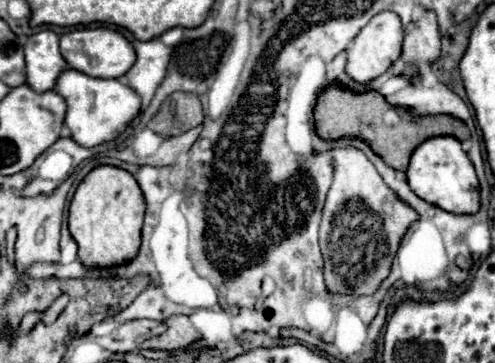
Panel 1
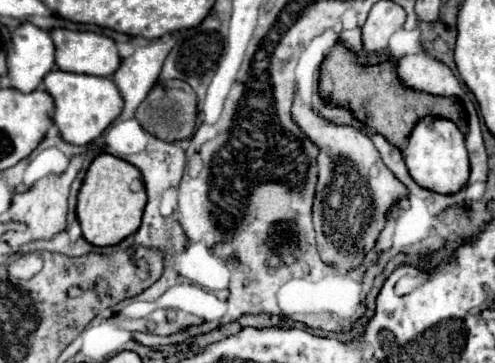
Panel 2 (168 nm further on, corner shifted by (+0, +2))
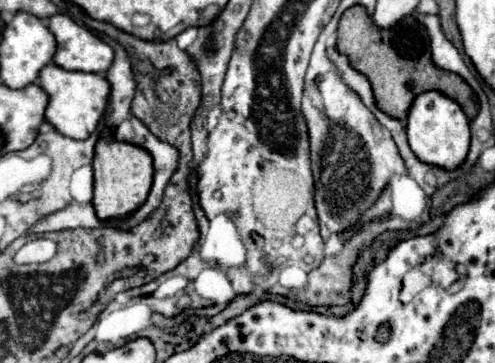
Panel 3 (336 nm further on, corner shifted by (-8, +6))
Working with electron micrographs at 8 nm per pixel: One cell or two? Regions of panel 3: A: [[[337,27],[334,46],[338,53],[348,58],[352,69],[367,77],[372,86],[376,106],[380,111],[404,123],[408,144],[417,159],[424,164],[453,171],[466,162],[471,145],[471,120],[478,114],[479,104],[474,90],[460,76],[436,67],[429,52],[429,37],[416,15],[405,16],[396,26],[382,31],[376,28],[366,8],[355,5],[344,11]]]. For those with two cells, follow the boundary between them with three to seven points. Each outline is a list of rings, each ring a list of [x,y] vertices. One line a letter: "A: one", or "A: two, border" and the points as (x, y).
A: two, border (470, 120), (449, 96), (437, 90), (428, 90), (422, 92), (411, 103), (405, 123)

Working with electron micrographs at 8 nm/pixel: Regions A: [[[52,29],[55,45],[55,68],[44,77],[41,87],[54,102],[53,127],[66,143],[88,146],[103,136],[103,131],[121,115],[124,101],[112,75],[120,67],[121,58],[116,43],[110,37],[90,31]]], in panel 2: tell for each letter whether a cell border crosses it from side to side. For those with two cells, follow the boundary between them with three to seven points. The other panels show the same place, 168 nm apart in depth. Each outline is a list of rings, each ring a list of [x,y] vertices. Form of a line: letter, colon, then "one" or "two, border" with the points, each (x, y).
A: two, border (55, 68), (57, 67), (68, 72), (94, 74), (110, 78)

